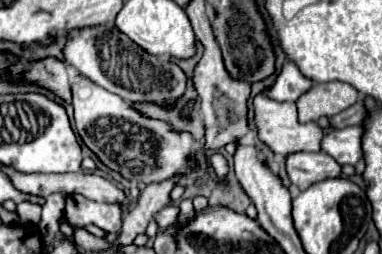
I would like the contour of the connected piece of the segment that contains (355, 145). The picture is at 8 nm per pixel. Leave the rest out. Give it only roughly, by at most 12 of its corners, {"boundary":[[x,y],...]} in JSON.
{"boundary":[[362,126],[324,134],[322,152],[338,164],[362,158]]}

